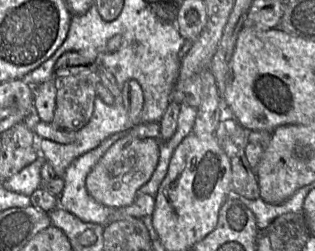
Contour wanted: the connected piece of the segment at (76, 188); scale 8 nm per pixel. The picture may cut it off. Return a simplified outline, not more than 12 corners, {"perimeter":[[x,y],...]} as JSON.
{"perimeter":[[114,133],[66,169],[61,207],[81,221],[107,225],[111,210],[87,192],[87,175],[110,146]]}

